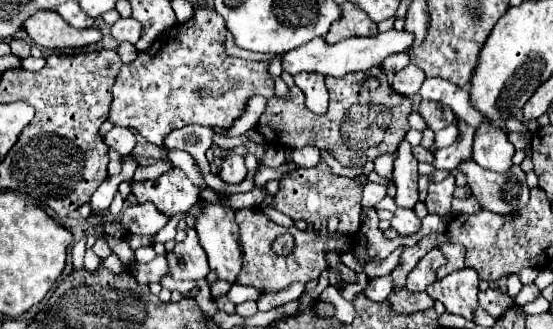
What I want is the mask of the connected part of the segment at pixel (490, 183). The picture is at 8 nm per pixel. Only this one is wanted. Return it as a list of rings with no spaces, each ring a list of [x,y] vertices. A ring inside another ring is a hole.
[[[468,158],[458,166],[458,170],[466,176],[472,194],[478,198],[482,208],[494,214],[510,214],[528,204],[530,188],[526,186],[520,166],[512,166],[508,172],[496,174]]]

